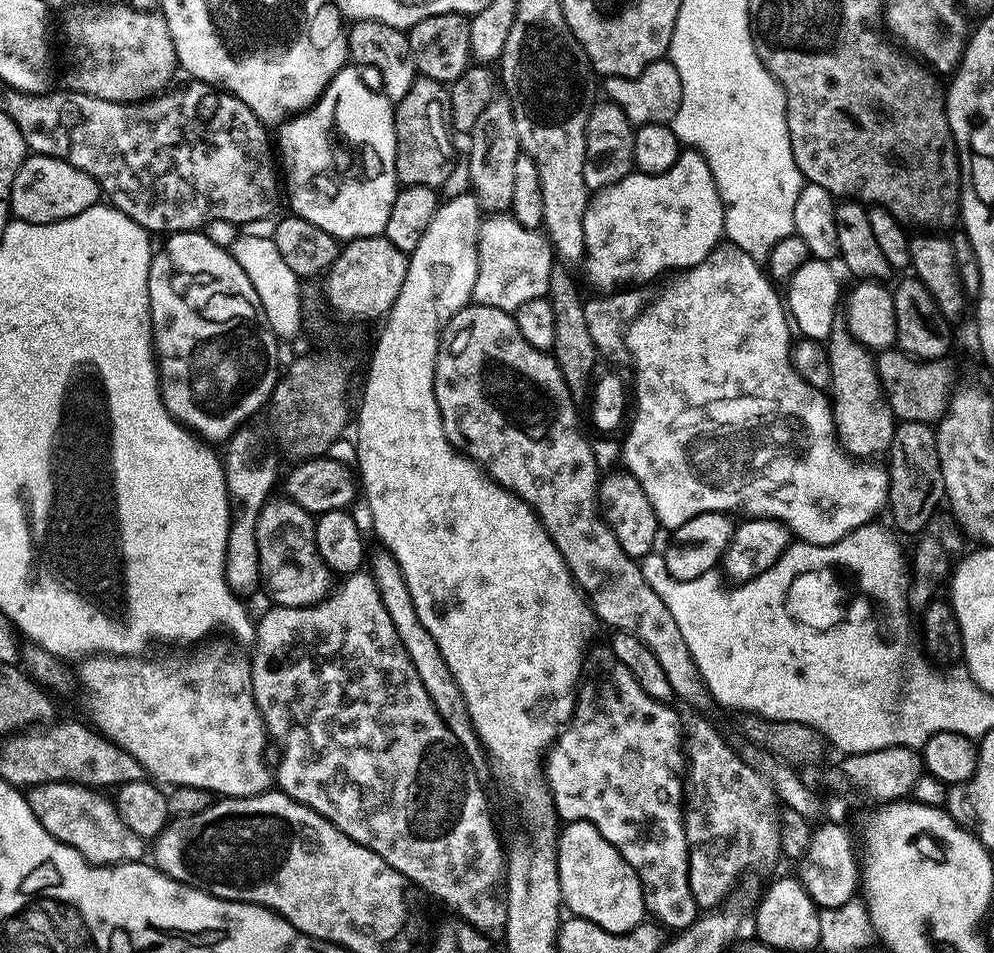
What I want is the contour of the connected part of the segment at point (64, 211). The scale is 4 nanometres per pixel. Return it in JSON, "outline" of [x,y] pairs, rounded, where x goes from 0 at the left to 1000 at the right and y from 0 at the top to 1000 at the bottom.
{"outline":[[[29,162],[18,183],[14,183],[14,195],[10,199],[10,222],[22,233],[49,235],[74,229],[74,225],[91,220],[91,216],[102,213],[102,210],[101,193],[91,183],[70,174],[70,170],[59,168],[57,164]]]}

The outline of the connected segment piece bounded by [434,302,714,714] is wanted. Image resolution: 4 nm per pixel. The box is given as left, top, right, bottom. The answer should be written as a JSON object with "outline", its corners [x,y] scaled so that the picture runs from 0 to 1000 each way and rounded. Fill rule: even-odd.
{"outline":[[[473,317],[453,334],[443,355],[437,384],[437,418],[441,418],[445,451],[449,451],[453,465],[482,487],[499,508],[524,520],[539,536],[557,573],[561,573],[580,617],[590,626],[599,650],[613,655],[613,660],[638,665],[642,674],[654,678],[658,690],[666,695],[670,711],[674,711],[677,731],[693,739],[701,748],[711,748],[718,736],[706,716],[706,707],[702,707],[702,701],[698,699],[698,690],[694,690],[694,682],[690,682],[682,653],[678,653],[666,627],[654,619],[654,611],[646,607],[643,591],[626,577],[618,556],[612,553],[608,544],[602,519],[602,490],[596,475],[597,463],[588,459],[584,450],[585,433],[558,375],[533,363],[533,359],[525,355],[516,328]]]}

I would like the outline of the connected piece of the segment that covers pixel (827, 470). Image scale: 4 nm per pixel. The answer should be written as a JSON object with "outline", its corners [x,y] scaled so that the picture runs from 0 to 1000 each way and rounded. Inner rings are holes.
{"outline":[[[728,254],[706,276],[685,284],[680,292],[657,319],[655,316],[645,326],[631,348],[634,382],[640,385],[640,433],[635,433],[636,450],[633,451],[632,459],[626,462],[626,487],[627,490],[629,487],[631,497],[637,499],[646,510],[650,523],[654,523],[654,531],[658,531],[658,539],[665,551],[675,556],[686,552],[686,548],[694,548],[694,544],[711,537],[745,537],[745,542],[748,544],[784,546],[793,553],[793,557],[802,568],[810,571],[838,571],[867,551],[878,549],[882,545],[881,540],[887,535],[890,536],[893,527],[892,490],[885,488],[884,491],[881,485],[858,481],[845,469],[834,417],[811,402],[797,383],[799,348],[795,343],[795,333],[786,307],[784,311],[780,306],[782,303],[766,274],[758,269],[749,269],[746,261]]]}

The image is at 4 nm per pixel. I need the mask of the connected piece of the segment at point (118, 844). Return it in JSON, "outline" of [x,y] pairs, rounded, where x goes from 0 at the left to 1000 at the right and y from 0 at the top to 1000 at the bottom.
{"outline":[[[50,822],[29,827],[26,834],[30,850],[34,850],[34,858],[38,858],[46,872],[58,879],[58,884],[78,892],[78,896],[82,896],[82,900],[87,900],[90,907],[135,907],[146,901],[146,878],[135,875],[135,871],[131,871],[131,867],[123,863],[116,843],[110,836],[108,839],[104,830],[89,827],[86,823]]]}

